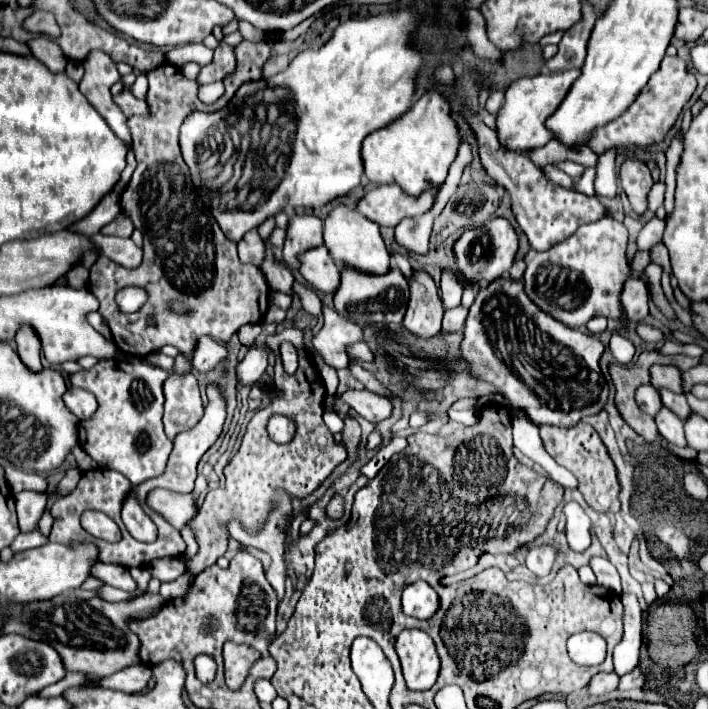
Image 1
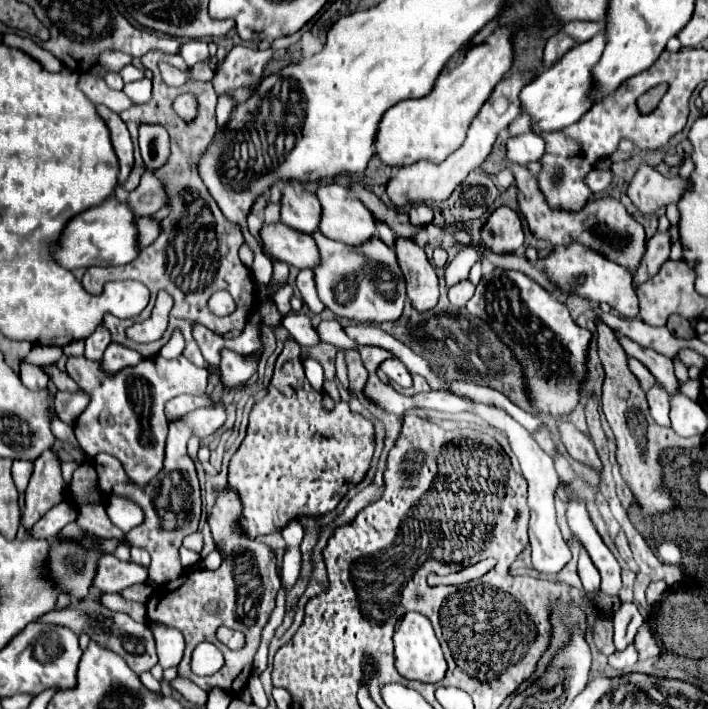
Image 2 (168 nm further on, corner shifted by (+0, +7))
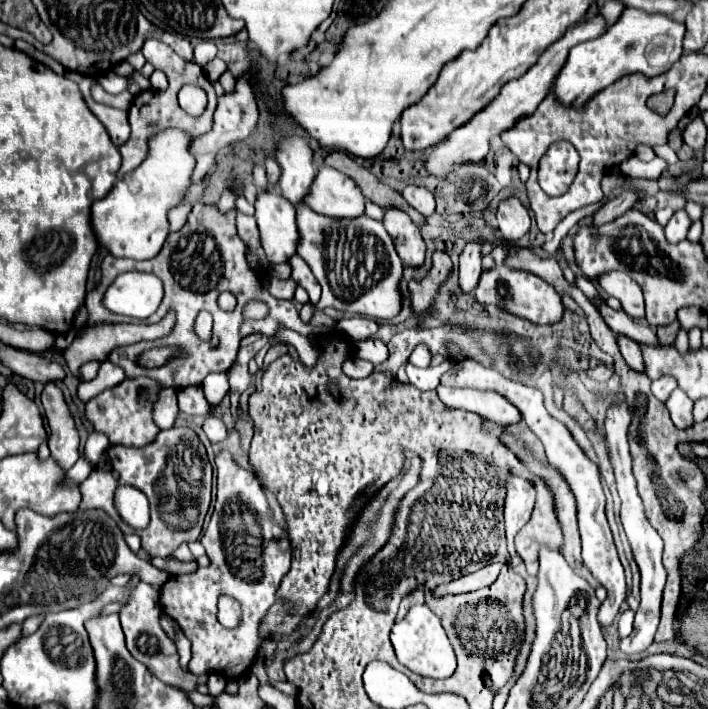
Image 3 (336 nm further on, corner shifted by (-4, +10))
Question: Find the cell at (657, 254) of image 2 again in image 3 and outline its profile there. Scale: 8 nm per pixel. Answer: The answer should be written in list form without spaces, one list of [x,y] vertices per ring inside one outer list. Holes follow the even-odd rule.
[[[676,210],[676,212],[672,214],[672,218],[668,220],[668,224],[664,226],[666,238],[668,238],[670,242],[680,242],[680,240],[684,240],[684,238],[688,236],[690,226],[692,226],[692,220],[688,218],[686,210]]]

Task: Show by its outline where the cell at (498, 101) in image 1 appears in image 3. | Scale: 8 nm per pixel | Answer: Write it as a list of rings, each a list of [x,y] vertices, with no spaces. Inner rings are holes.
[[[596,14],[594,18],[568,28],[566,34],[558,42],[554,42],[552,46],[548,46],[542,52],[540,60],[524,76],[506,82],[502,86],[502,90],[494,96],[494,100],[484,110],[480,110],[472,120],[468,120],[464,126],[460,126],[458,130],[454,130],[446,140],[442,140],[440,144],[436,144],[434,148],[430,148],[424,154],[422,160],[424,160],[424,166],[426,166],[428,174],[432,174],[436,178],[444,178],[456,166],[464,166],[464,164],[472,164],[472,162],[482,162],[484,156],[490,150],[490,138],[502,134],[504,130],[512,128],[520,118],[532,114],[536,110],[536,106],[550,94],[552,84],[556,80],[556,74],[562,70],[562,66],[564,66],[564,62],[568,58],[570,48],[576,46],[576,44],[580,44],[580,42],[584,42],[584,40],[598,38],[606,30],[608,30],[608,24],[606,24],[606,20],[604,20],[602,14]]]

